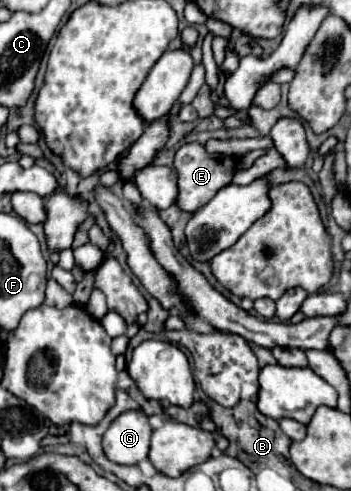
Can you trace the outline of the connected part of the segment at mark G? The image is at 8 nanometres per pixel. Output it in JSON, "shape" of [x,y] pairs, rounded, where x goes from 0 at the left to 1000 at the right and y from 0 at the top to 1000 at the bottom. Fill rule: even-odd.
{"shape":[[[359,837],[296,882],[302,931],[336,947],[393,947],[422,935],[433,870],[405,837]]]}

